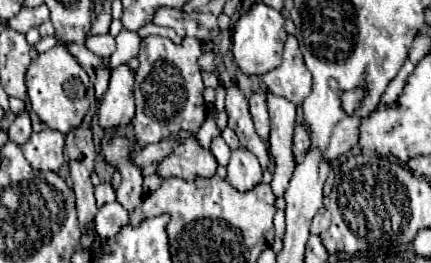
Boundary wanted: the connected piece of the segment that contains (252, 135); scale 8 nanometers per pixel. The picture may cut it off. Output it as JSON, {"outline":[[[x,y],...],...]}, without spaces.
{"outline":[[[228,80],[224,84],[228,88],[228,94],[226,94],[228,126],[238,134],[240,146],[250,150],[258,158],[262,170],[266,170],[272,164],[272,158],[270,158],[268,146],[260,140],[260,136],[254,130],[252,118],[250,118],[250,112],[248,112],[248,100],[244,98],[244,94],[240,92],[238,86],[232,86]]]}

